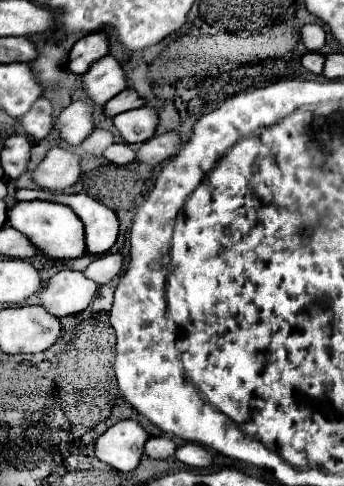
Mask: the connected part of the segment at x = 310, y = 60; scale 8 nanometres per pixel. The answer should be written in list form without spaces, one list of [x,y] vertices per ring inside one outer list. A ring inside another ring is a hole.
[[[306,53],[302,57],[302,65],[312,71],[312,73],[322,73],[322,67],[324,67],[324,57],[320,53]]]

